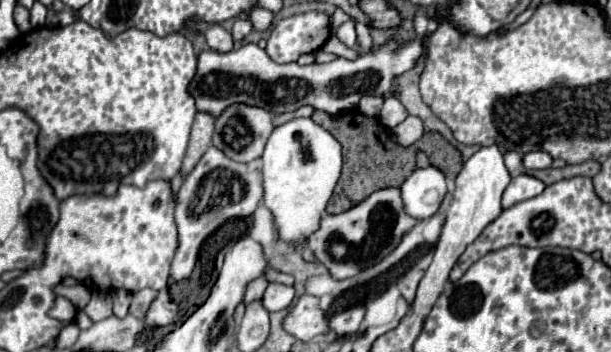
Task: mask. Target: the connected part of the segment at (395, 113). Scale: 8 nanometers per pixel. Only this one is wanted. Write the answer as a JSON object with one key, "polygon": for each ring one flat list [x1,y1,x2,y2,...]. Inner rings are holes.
{"polygon":[[387,97,385,99,385,105,383,105,383,109,381,109,381,115,379,115,379,121,383,123,383,125,387,125,387,127,395,127,395,125,399,125,401,121,405,121,407,119,407,109,403,107,403,103,397,99,397,97]]}

